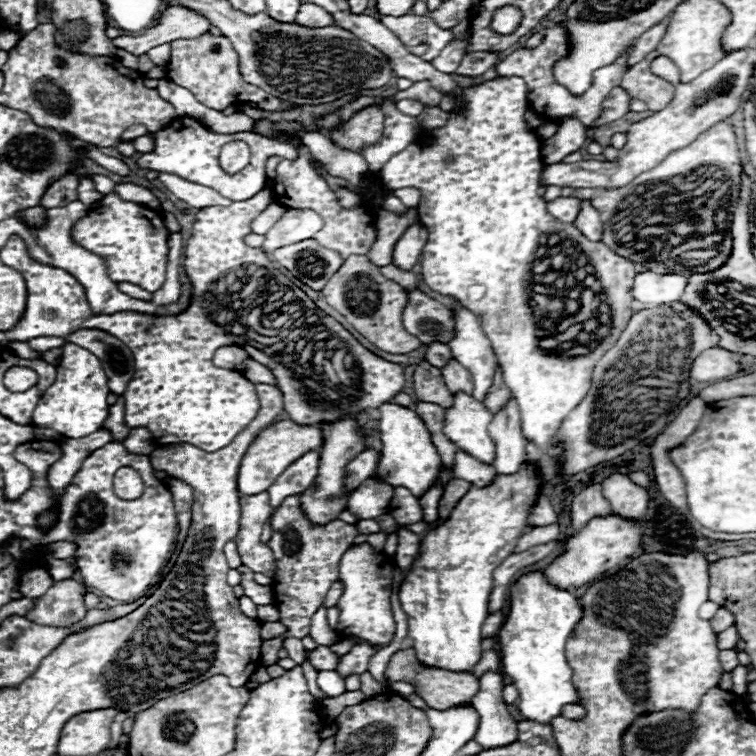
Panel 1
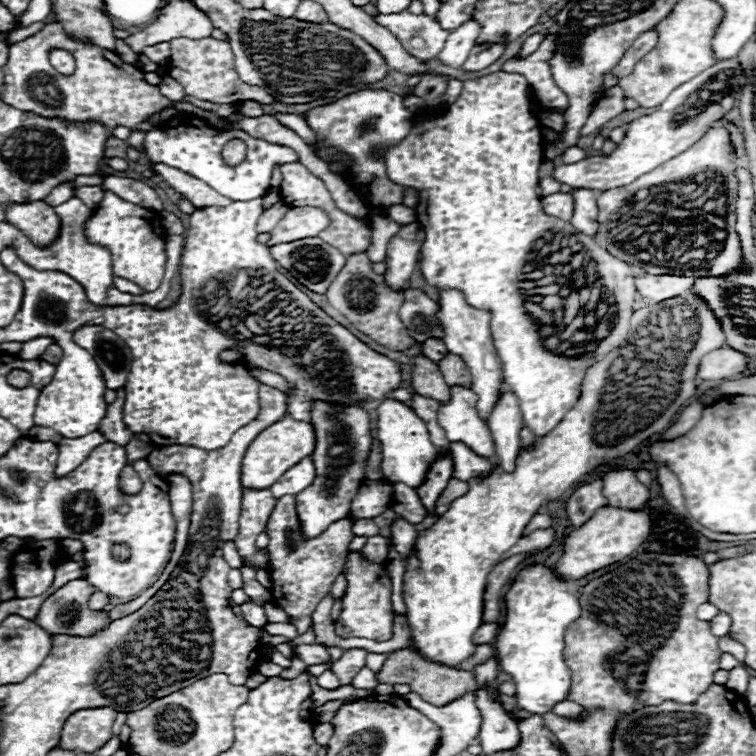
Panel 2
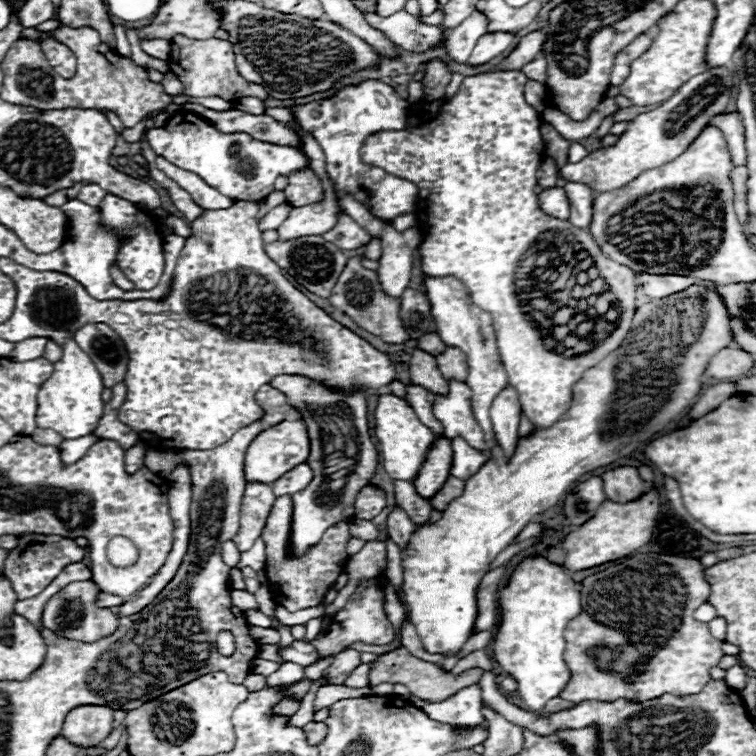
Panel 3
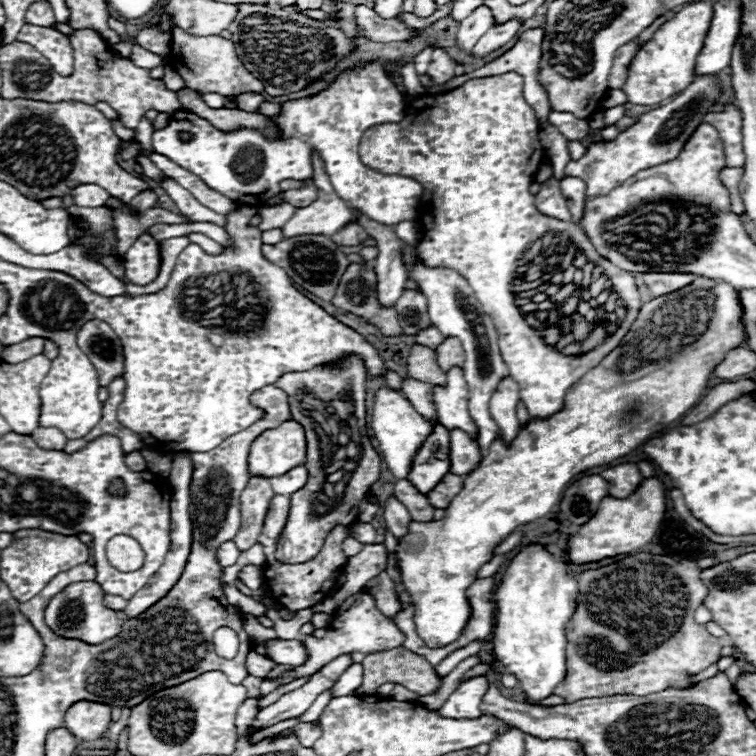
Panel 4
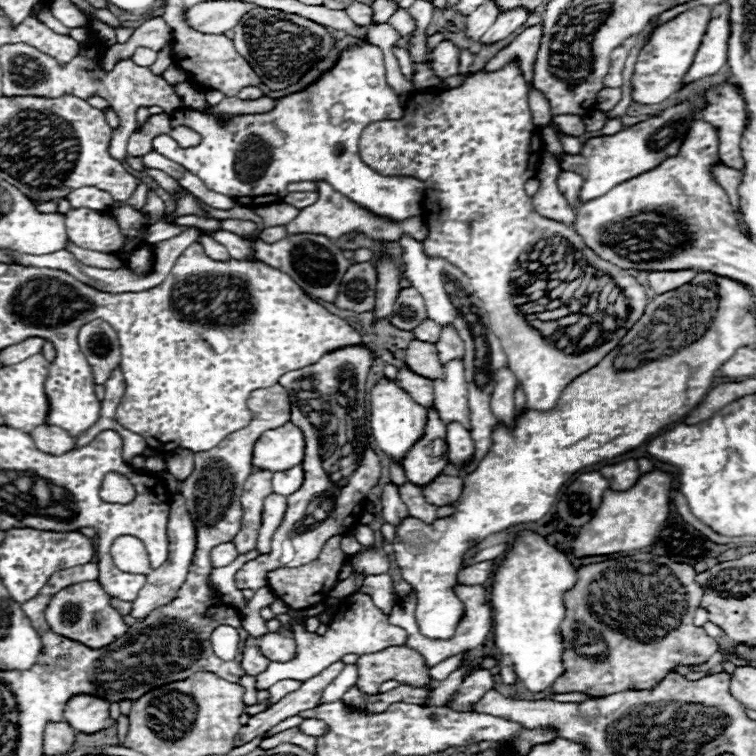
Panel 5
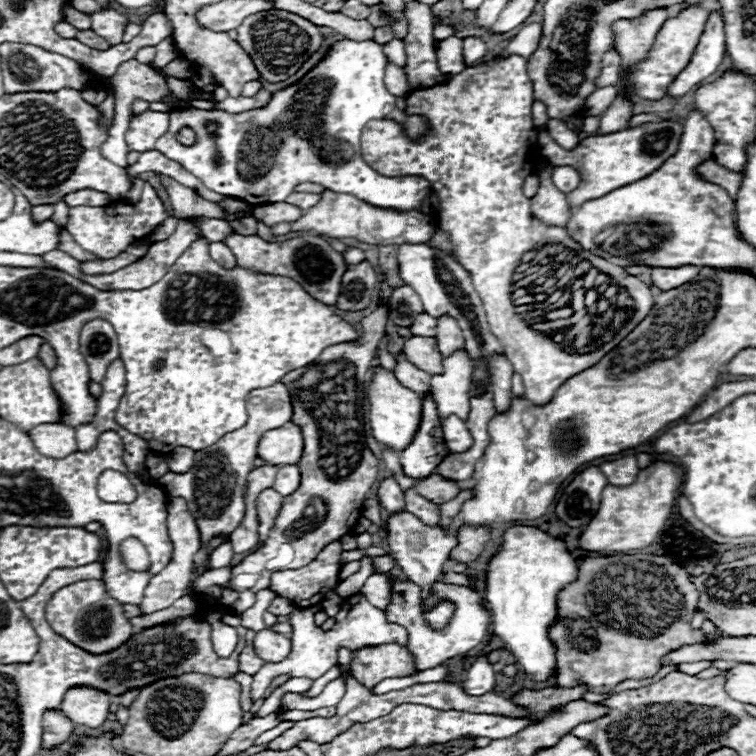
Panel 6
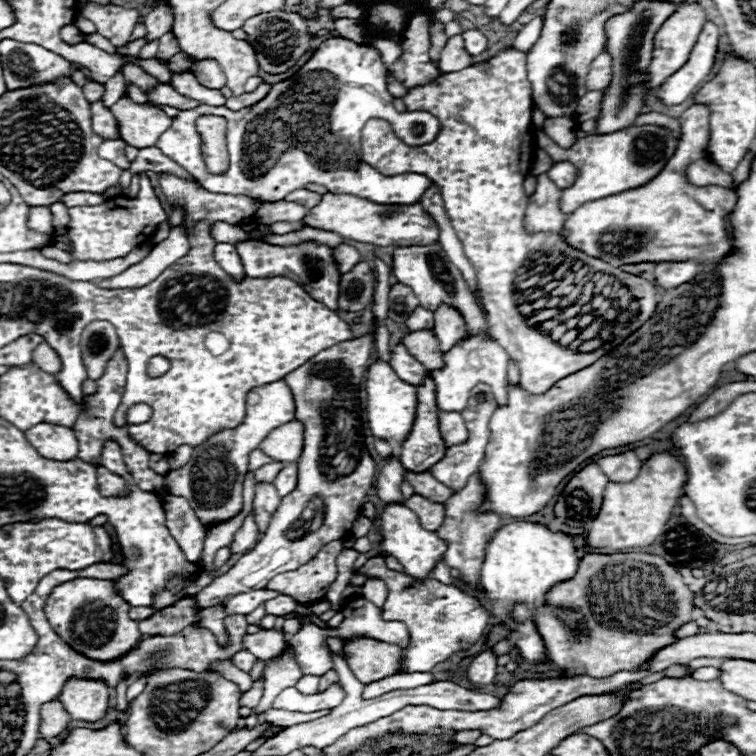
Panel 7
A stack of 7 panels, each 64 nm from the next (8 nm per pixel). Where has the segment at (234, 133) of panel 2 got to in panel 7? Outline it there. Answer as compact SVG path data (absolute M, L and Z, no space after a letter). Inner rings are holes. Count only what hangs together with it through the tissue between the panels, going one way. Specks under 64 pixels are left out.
M330 38L326 40L312 60L300 68L300 72L286 82L278 82L272 86L268 96L254 106L242 108L238 112L228 110L226 106L198 106L192 110L180 110L172 118L170 130L158 138L156 148L162 150L168 158L186 168L208 192L214 194L242 194L248 198L256 198L262 202L278 202L284 200L290 192L302 188L308 182L322 184L332 194L352 194L358 198L366 198L374 204L414 204L420 202L422 194L432 186L430 178L422 174L398 174L398 176L382 176L378 170L360 160L360 130L366 120L382 118L392 124L398 137L409 146L421 146L432 142L438 134L438 120L428 112L398 112L392 102L394 96L386 90L386 64L374 46L356 44L346 38ZM200 116L224 116L226 118L226 148L230 156L230 168L226 174L210 174L206 170L202 158L202 138L196 130L196 120ZM422 126L422 134L416 136L414 128Z

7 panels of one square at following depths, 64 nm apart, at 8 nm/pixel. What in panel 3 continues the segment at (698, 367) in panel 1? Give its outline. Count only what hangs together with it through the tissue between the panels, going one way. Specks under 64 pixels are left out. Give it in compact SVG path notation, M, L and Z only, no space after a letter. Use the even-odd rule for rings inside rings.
M726 348L710 358L704 374L718 380L736 380L736 376L746 374L754 366L754 358L740 348Z

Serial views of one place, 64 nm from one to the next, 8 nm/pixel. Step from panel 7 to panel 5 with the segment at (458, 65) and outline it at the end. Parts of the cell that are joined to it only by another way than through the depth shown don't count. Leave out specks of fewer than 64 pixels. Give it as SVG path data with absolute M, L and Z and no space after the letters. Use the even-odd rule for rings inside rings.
M448 40L440 42L432 52L434 74L442 80L458 74L458 62L460 62L460 50Z

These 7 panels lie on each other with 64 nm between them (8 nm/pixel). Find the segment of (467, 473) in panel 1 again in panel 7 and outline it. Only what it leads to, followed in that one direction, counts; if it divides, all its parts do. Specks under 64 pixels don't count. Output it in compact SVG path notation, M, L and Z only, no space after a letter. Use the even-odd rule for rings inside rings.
M440 412L438 422L440 422L442 440L446 442L446 446L458 446L468 440L464 418L458 412Z

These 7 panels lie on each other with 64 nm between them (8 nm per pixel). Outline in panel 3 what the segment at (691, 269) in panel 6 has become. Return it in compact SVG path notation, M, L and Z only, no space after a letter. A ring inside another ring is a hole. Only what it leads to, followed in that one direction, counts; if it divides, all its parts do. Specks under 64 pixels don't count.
M638 274L636 282L650 300L666 298L670 294L682 292L682 290L690 288L692 284L696 284L694 278L676 276L676 274Z

